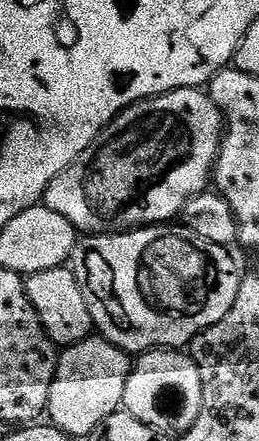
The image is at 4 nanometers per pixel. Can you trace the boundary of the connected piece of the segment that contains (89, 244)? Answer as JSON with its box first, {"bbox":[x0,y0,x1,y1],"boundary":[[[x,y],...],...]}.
{"bbox":[69,225,241,353],"boundary":[[[156,225],[118,233],[84,234],[71,252],[69,266],[85,293],[98,334],[122,351],[146,353],[156,349],[186,348],[201,332],[217,325],[217,321],[233,309],[241,270],[231,253],[226,247],[205,241],[205,237],[188,227]]]}

